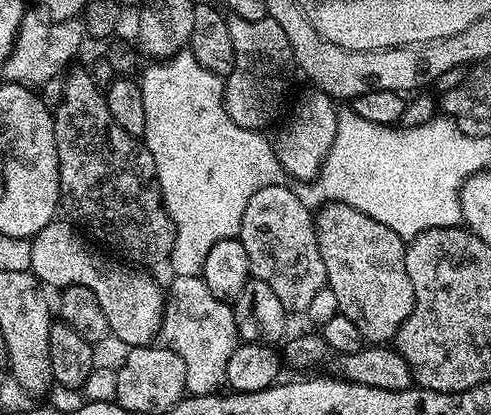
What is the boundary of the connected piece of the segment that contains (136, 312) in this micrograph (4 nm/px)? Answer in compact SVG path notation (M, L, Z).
M54 220L36 233L30 244L31 248L31 269L32 274L37 277L42 284L50 284L54 290L70 288L71 286L87 286L91 294L95 294L95 299L103 309L103 314L107 318L107 326L114 337L125 343L129 348L143 348L152 345L158 339L161 330L161 319L165 309L165 292L149 277L148 271L137 266L130 266L120 259L99 256L95 254L86 243L88 241L80 234L80 231L68 221Z

